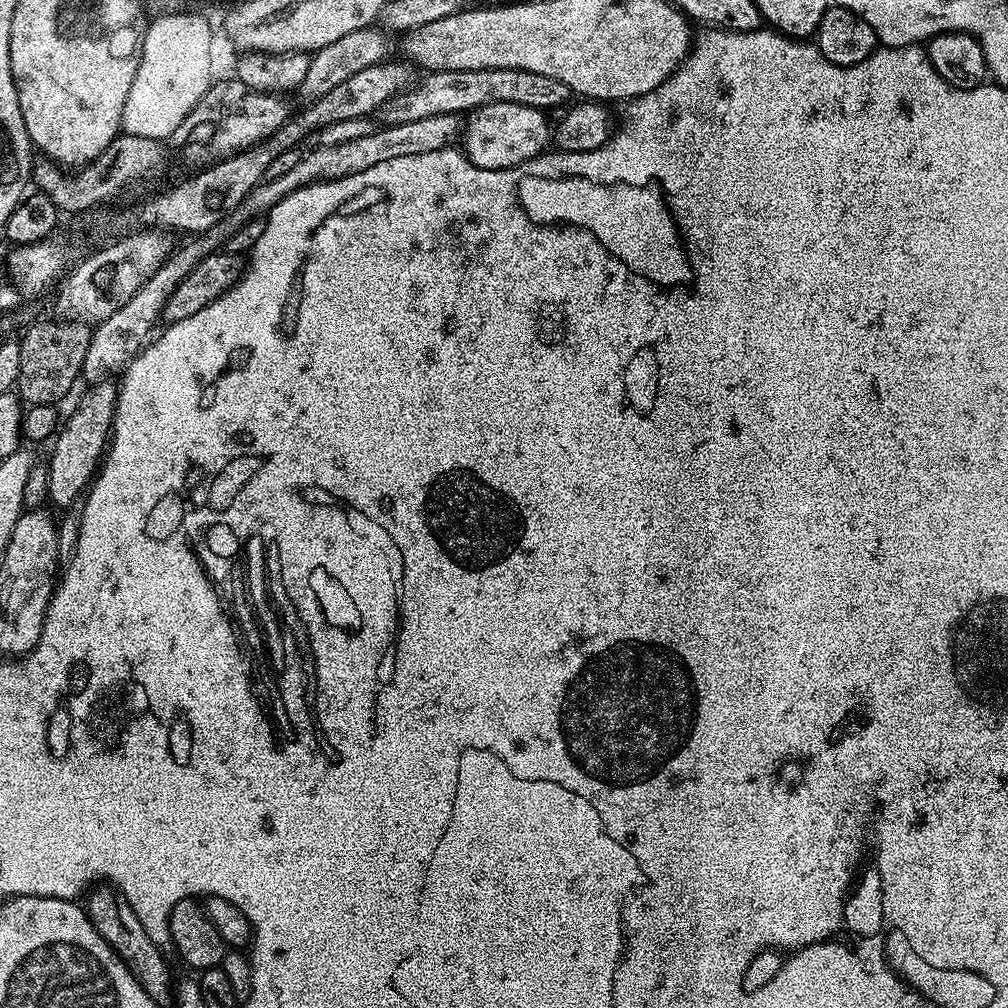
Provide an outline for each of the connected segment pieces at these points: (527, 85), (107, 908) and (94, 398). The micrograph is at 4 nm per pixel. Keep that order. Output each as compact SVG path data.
M483 68L468 71L440 71L427 73L425 77L420 84L418 82L381 105L378 117L380 116L383 125L400 125L444 113L466 114L484 105L492 105L494 102L515 102L550 112L550 109L558 108L564 103L567 105L572 96L569 88L563 86L559 80L521 69Z
M111 886L93 887L87 893L87 900L86 911L90 922L98 930L98 934L102 934L104 941L118 953L122 962L126 962L130 974L134 974L134 978L138 978L142 990L146 990L146 994L150 994L150 998L154 998L154 1002L158 1002L162 1006L171 1005L174 1000L172 972L168 969L163 954L160 953L163 952L161 945L155 944L150 938L150 934L146 934L142 922L138 922L138 914L134 914L130 902L126 902L123 894Z
M111 379L99 380L91 385L88 393L76 404L76 409L63 421L51 445L52 457L46 460L50 486L48 499L60 510L81 499L88 492L98 471L98 465L110 443L112 419L116 413L117 385Z

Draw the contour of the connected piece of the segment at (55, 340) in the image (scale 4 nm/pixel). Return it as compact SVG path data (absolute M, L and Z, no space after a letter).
M51 318L45 324L32 324L19 337L22 366L15 391L25 405L56 404L81 379L86 350L90 350L92 328L82 320Z

